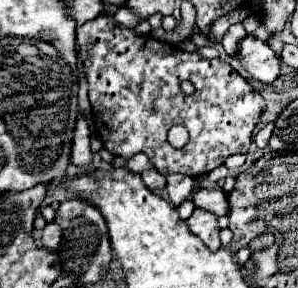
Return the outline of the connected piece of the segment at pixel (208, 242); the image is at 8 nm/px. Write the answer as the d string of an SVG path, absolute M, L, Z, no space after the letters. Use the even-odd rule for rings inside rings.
M194 209L192 217L186 221L190 231L194 235L198 235L204 245L210 249L210 251L218 251L220 249L220 227L218 227L218 217L206 209Z

